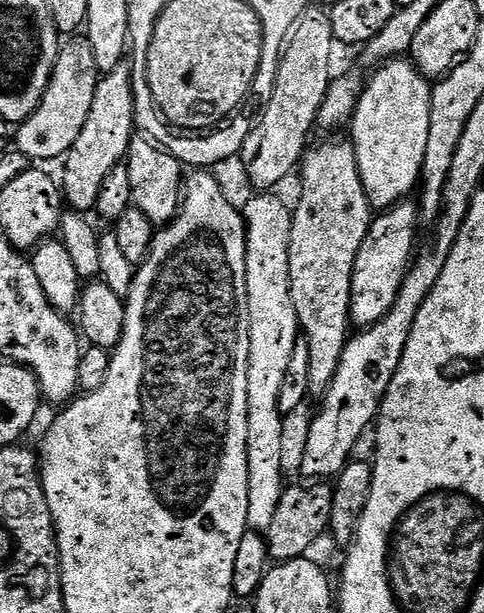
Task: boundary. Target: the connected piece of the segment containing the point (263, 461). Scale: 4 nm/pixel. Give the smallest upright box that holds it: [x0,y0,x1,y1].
[243,193,301,533]

